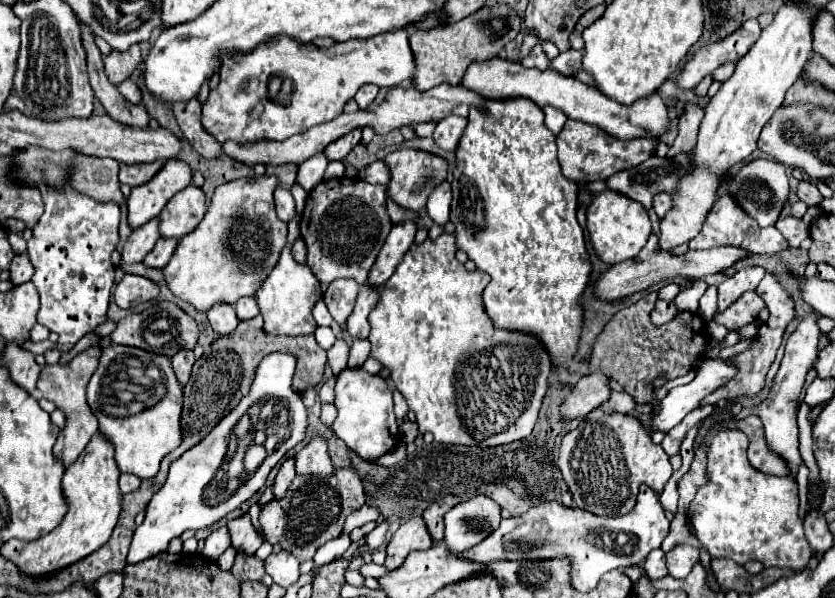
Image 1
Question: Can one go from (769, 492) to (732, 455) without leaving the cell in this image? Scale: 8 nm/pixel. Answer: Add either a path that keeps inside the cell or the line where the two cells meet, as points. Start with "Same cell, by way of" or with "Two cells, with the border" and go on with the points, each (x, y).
Same cell, by way of (749, 471)

